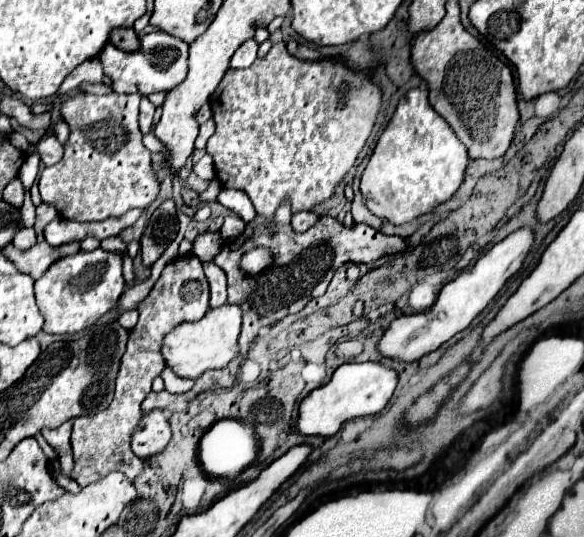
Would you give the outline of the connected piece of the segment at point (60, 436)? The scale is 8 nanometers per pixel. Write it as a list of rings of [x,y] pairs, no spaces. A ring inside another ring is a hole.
[[[64,422],[62,426],[50,430],[50,428],[44,428],[42,436],[46,438],[46,442],[58,452],[58,461],[60,463],[62,474],[66,474],[70,478],[72,469],[74,466],[73,454],[70,444],[72,432],[72,422]]]

